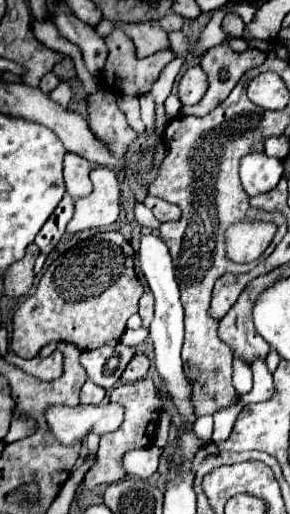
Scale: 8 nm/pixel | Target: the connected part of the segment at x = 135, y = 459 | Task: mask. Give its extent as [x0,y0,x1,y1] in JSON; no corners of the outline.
[123,446,161,480]

